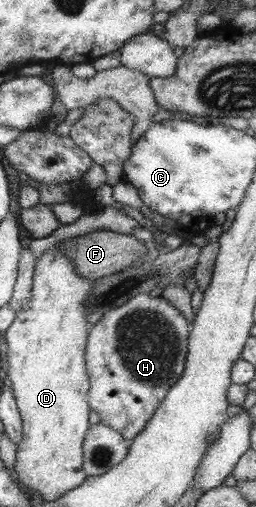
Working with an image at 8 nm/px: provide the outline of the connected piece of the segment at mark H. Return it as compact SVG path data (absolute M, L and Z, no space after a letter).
M147 293L136 295L123 305L106 311L87 333L85 363L90 379L86 401L91 411L99 415L100 423L109 425L123 439L133 440L146 427L163 398L185 371L187 354L187 321L169 301L159 296L152 298Z

